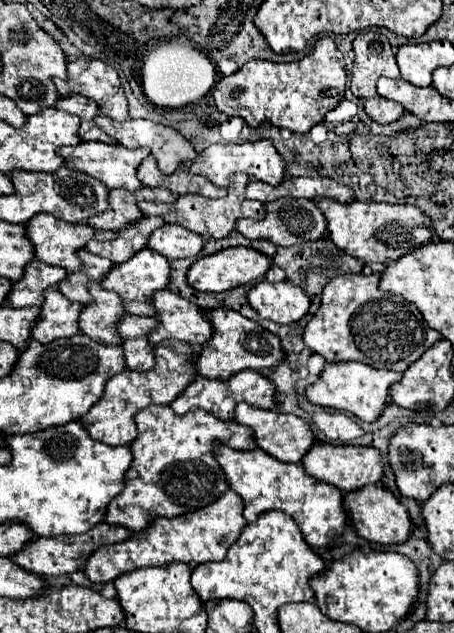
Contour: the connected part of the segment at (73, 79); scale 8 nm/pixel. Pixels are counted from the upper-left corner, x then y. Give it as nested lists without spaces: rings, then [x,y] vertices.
[[[85,56],[69,60],[67,78],[65,80],[57,80],[55,78],[55,86],[57,86],[61,96],[67,96],[67,94],[73,92],[73,94],[81,94],[81,96],[93,98],[95,102],[99,102],[99,108],[103,110],[103,114],[113,118],[113,120],[125,122],[129,118],[129,114],[127,114],[127,98],[125,98],[125,92],[121,88],[119,74],[117,74],[117,70],[111,64],[107,64],[103,60],[93,60],[93,58],[85,58]]]

